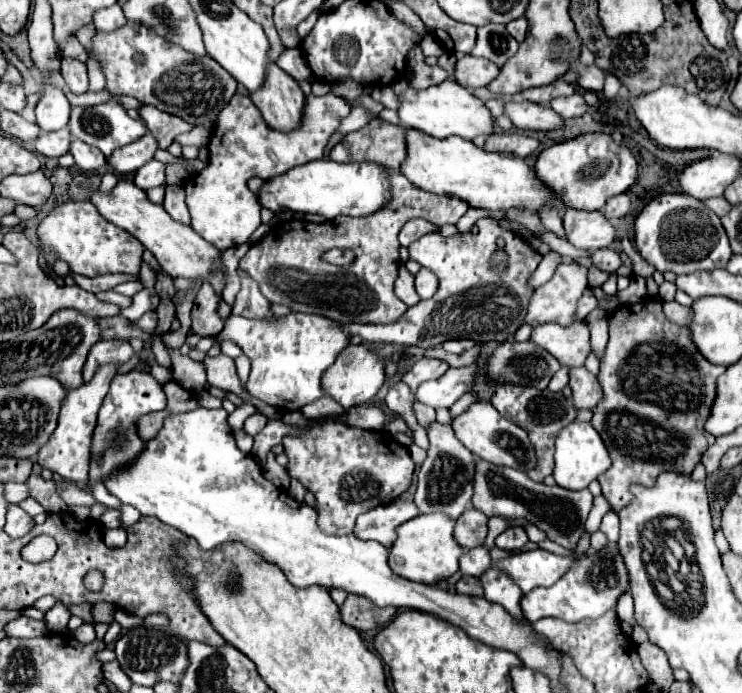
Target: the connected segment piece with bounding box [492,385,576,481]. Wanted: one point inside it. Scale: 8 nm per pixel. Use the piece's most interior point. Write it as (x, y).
(542, 414)

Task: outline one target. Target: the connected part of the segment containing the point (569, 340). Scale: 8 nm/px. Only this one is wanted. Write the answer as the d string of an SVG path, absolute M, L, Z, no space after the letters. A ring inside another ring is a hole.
M584 321L562 327L558 323L544 323L532 329L530 341L552 353L564 367L582 367L590 353L590 331Z

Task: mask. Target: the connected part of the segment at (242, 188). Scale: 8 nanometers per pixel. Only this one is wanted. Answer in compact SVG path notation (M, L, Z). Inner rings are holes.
M328 93L324 97L306 97L306 125L286 137L274 131L256 105L242 95L234 95L218 115L218 127L210 137L210 163L198 175L184 181L186 205L192 211L192 228L220 251L242 245L262 225L260 203L248 189L250 177L276 177L292 167L322 159L324 147L338 127L338 121L350 113L350 105Z

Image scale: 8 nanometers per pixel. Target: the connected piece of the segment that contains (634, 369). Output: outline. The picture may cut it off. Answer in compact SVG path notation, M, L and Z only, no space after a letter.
M648 297L630 307L618 307L610 317L610 341L600 359L598 383L602 385L604 397L594 407L592 425L600 433L612 465L604 471L598 481L606 501L612 505L612 511L622 511L632 503L634 495L630 493L632 485L652 487L660 473L692 473L700 463L704 451L714 445L716 437L704 429L704 423L710 417L710 409L716 399L716 379L726 371L722 365L710 363L692 341L688 327L678 327L670 323L662 311L662 303L654 297Z

